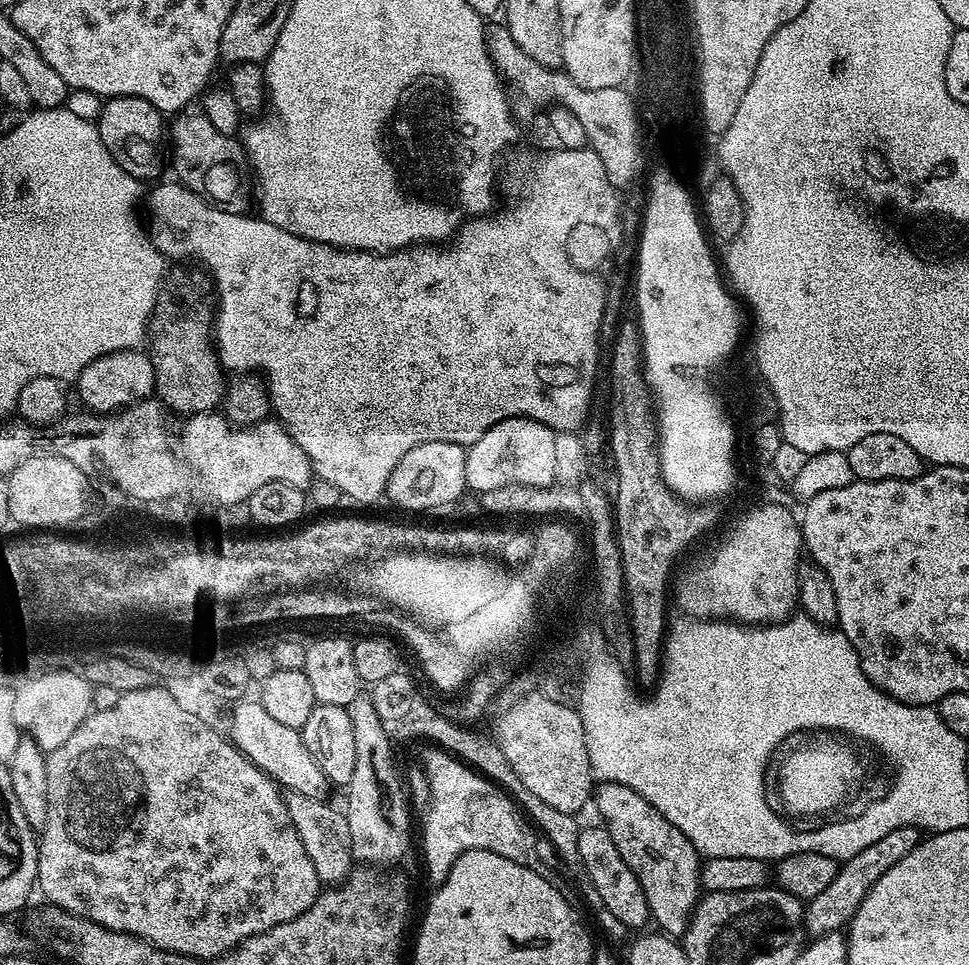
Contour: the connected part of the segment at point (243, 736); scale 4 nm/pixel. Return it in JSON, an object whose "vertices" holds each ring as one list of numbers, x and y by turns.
{"vertices":[[244,698,233,703,232,717,226,727,227,739,240,751,247,760,254,762,267,774,271,780,276,781,281,789,298,794,306,794,306,798,325,799,329,794,330,785,326,774,310,758,310,750,306,750,306,742,302,738,300,729,286,726,277,722,267,710,260,705,259,699]]}

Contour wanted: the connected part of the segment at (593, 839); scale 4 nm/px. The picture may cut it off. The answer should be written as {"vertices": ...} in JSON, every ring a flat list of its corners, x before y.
{"vertices":[[603,826,581,827,578,834,578,854,579,867,584,868,585,874,588,875,587,883,591,888,598,890,606,910,610,910,610,914,614,914,614,918,618,918,618,922,622,922,630,930,640,930,636,928,642,927,644,923,647,925,650,917,646,906,646,894,642,894,642,886,638,886,634,870,630,870,630,866,622,862,622,854,618,854,614,847,614,838,610,838]]}

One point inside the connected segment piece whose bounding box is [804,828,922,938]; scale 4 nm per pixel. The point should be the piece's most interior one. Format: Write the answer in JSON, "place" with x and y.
{"place":[833,909]}

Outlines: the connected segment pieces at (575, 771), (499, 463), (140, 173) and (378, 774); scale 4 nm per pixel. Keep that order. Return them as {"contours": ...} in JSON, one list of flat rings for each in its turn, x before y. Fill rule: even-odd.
{"contours":[[[537,694,524,696,516,700,505,712,496,716,496,725,493,726,491,735,494,743,502,750,506,762,514,766,514,774,522,778,522,782,542,802,554,806,554,810,562,810,573,814,580,814,584,807,589,807,594,796,594,777,590,766,590,754,586,754,586,738,582,730,582,722,575,707,567,703,550,701]],[[515,416,494,425,468,449,466,482,471,491,481,494,498,487,521,484,528,487,549,487,556,480,554,442,557,433,537,420]],[[114,96,104,100,98,121,100,137,114,162,133,178,147,182,166,160,166,116,146,98]],[[367,695,356,696,347,710,354,734,354,774,346,785,348,801,342,804,342,811,350,822,352,855,364,866,396,864,408,852,408,800,392,757,389,729,378,718,378,710]]]}

